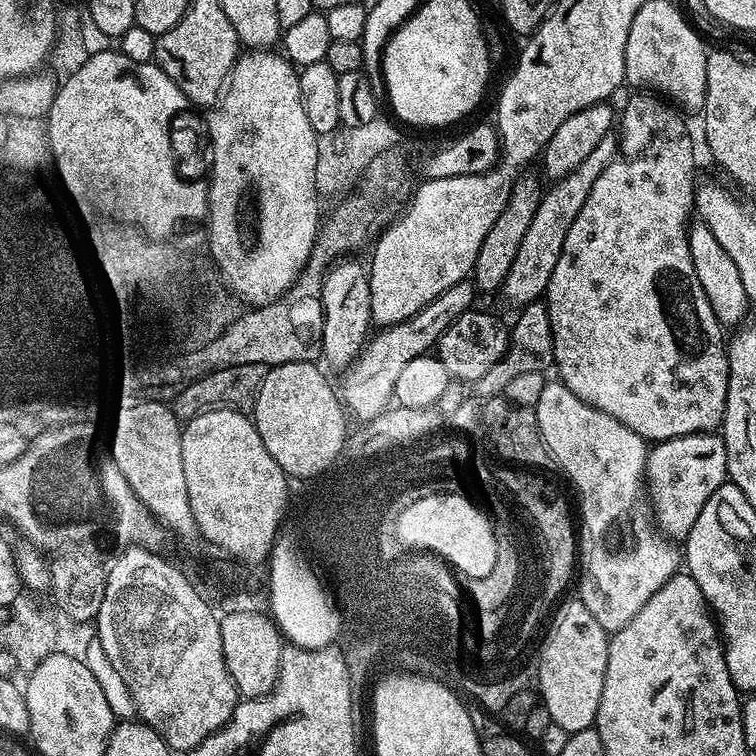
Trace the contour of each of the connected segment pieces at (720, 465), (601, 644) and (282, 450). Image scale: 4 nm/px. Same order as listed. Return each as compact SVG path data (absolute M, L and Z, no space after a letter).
M695 432L659 441L648 453L646 496L652 499L655 527L673 541L683 541L698 522L710 494L726 483L726 446L718 434Z
M579 598L561 599L551 613L552 625L543 633L548 637L544 652L542 680L546 682L548 713L552 723L569 734L593 727L606 678L609 633L598 626L598 618L586 610Z
M308 358L269 367L258 390L256 405L250 410L253 424L262 438L262 446L270 450L270 458L289 478L308 480L320 476L346 448L345 409L337 391L311 364Z

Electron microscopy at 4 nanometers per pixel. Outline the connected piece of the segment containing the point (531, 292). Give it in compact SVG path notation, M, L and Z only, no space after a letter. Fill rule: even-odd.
M615 131L608 132L606 138L598 141L598 146L570 174L555 181L552 189L545 191L540 197L540 205L534 219L522 237L522 246L518 246L518 255L510 266L510 274L504 279L502 296L512 304L523 306L537 303L547 293L550 274L554 274L554 266L558 266L558 254L562 254L562 242L566 242L566 234L570 234L570 226L574 226L574 218L578 218L578 210L586 206L586 198L590 198L590 190L594 190L594 182L598 182L602 170L614 162L620 142Z

